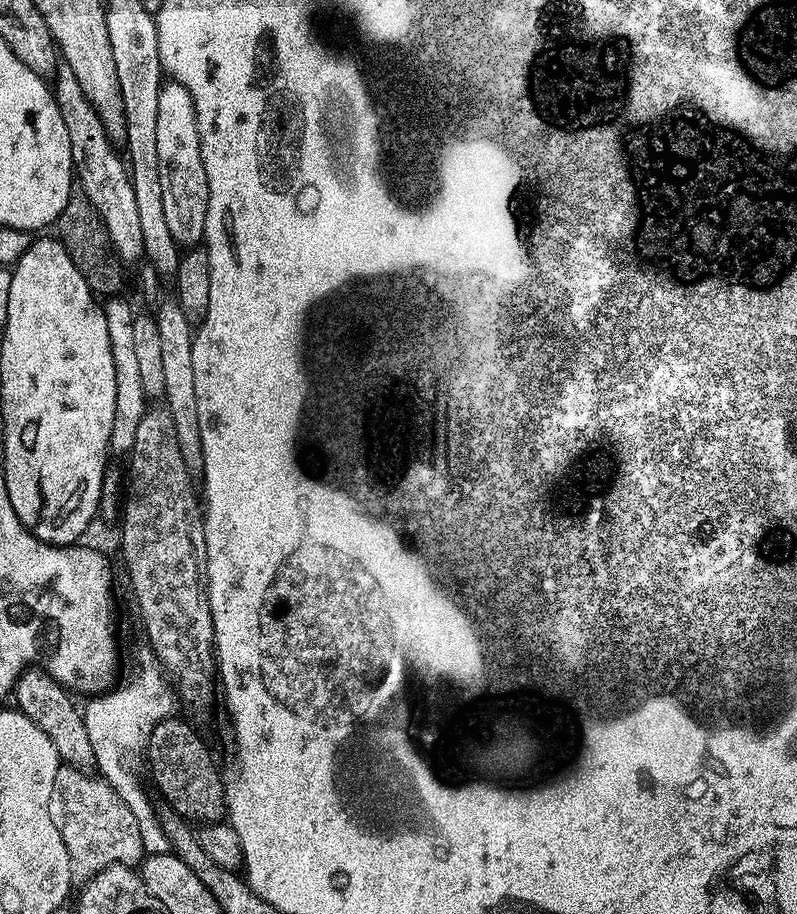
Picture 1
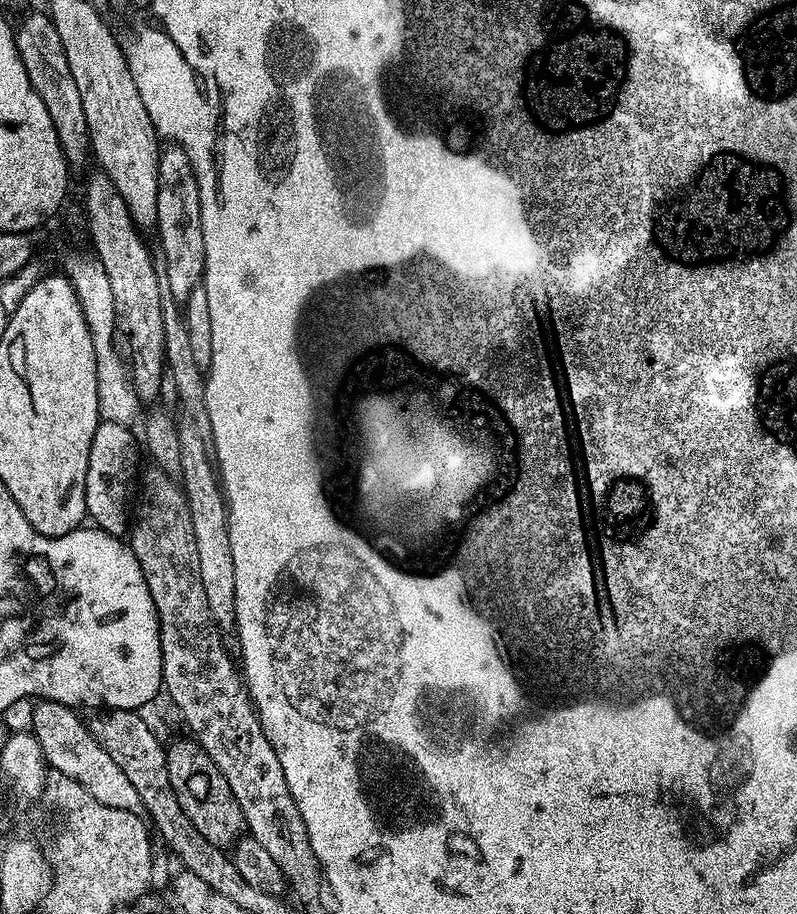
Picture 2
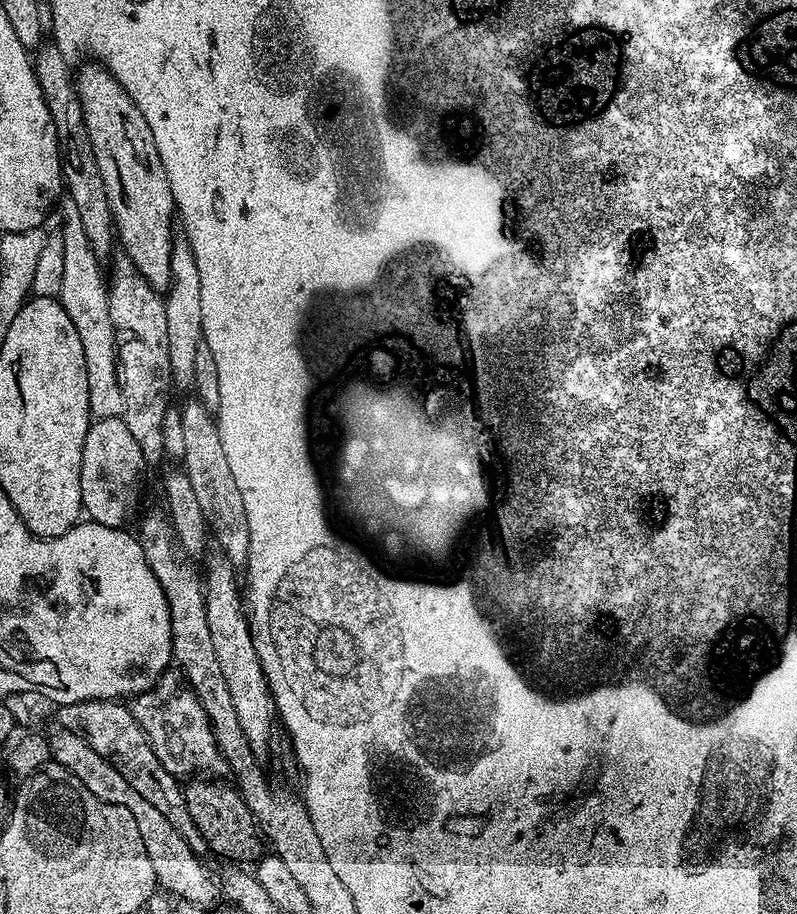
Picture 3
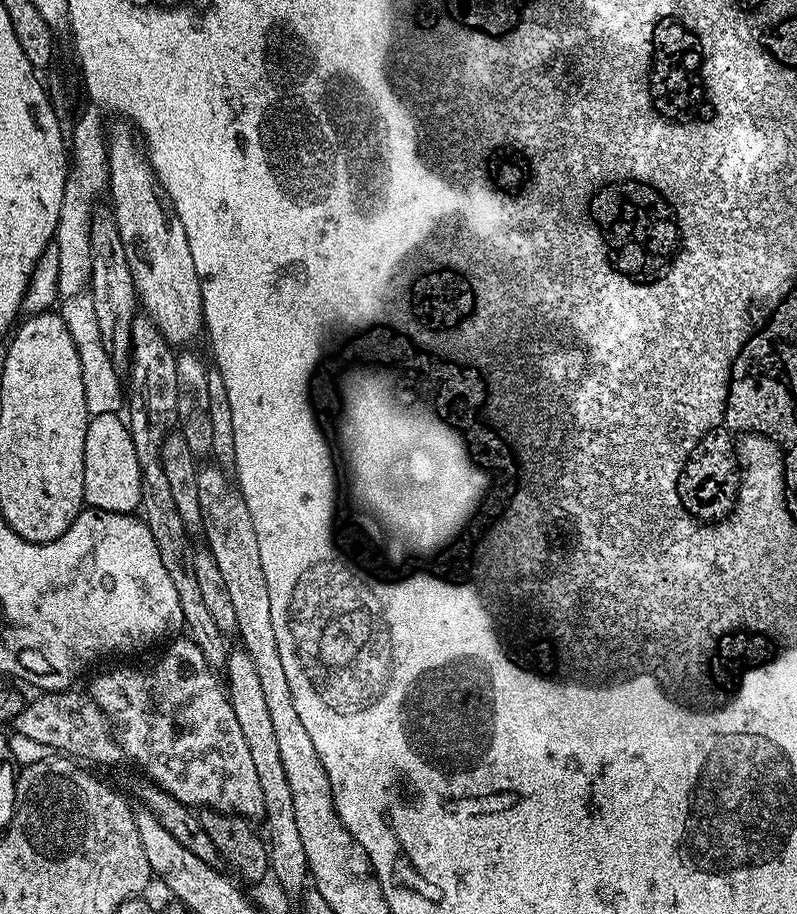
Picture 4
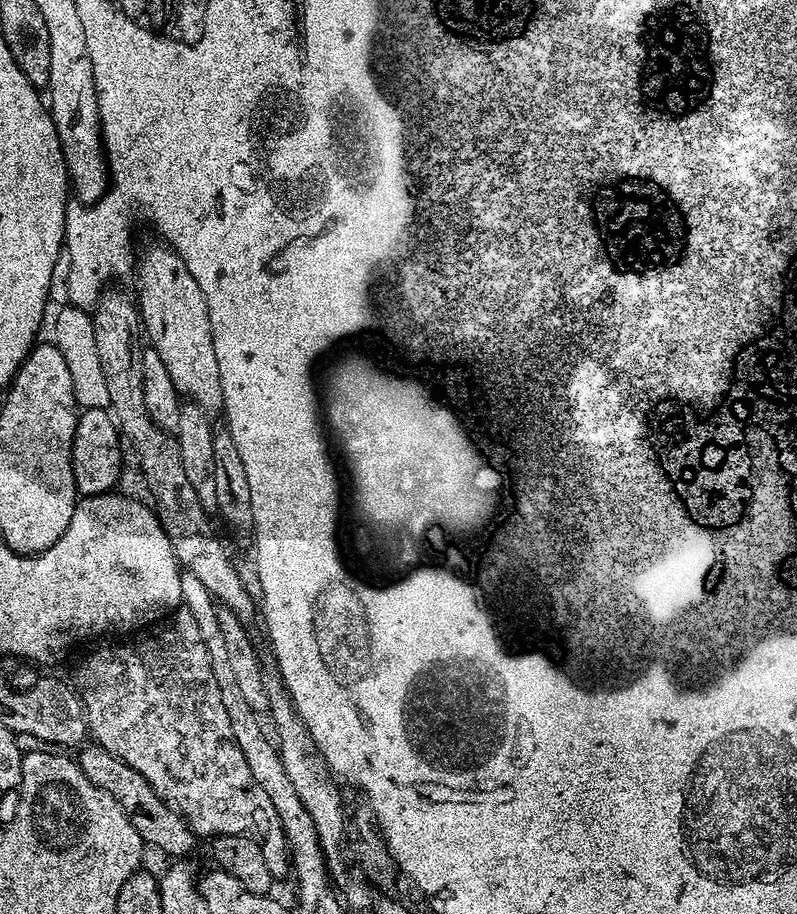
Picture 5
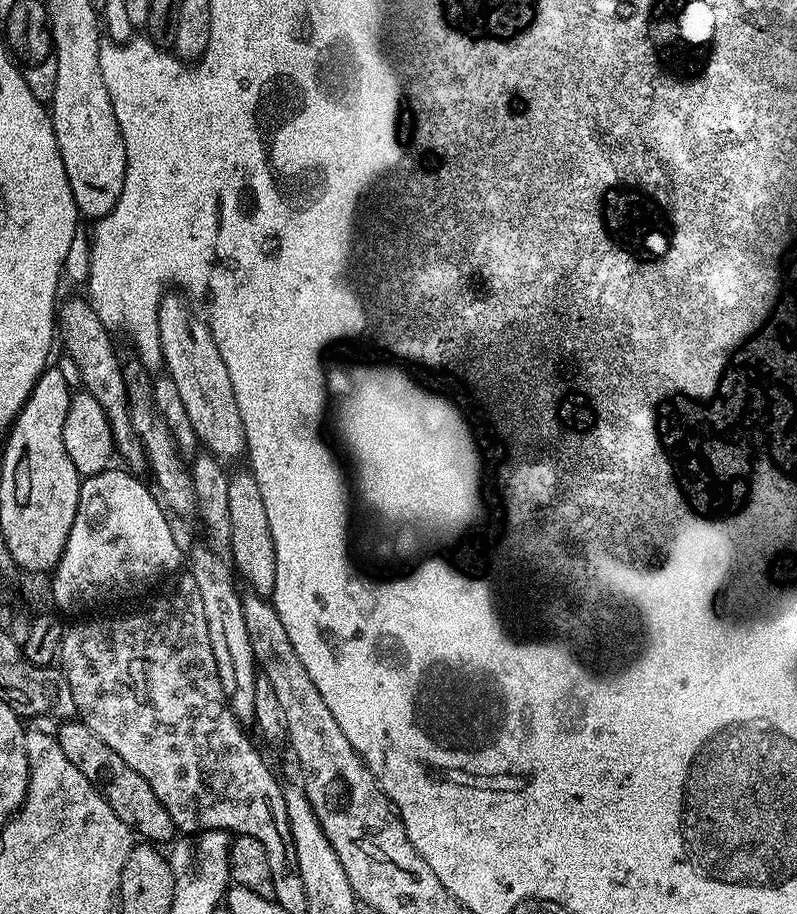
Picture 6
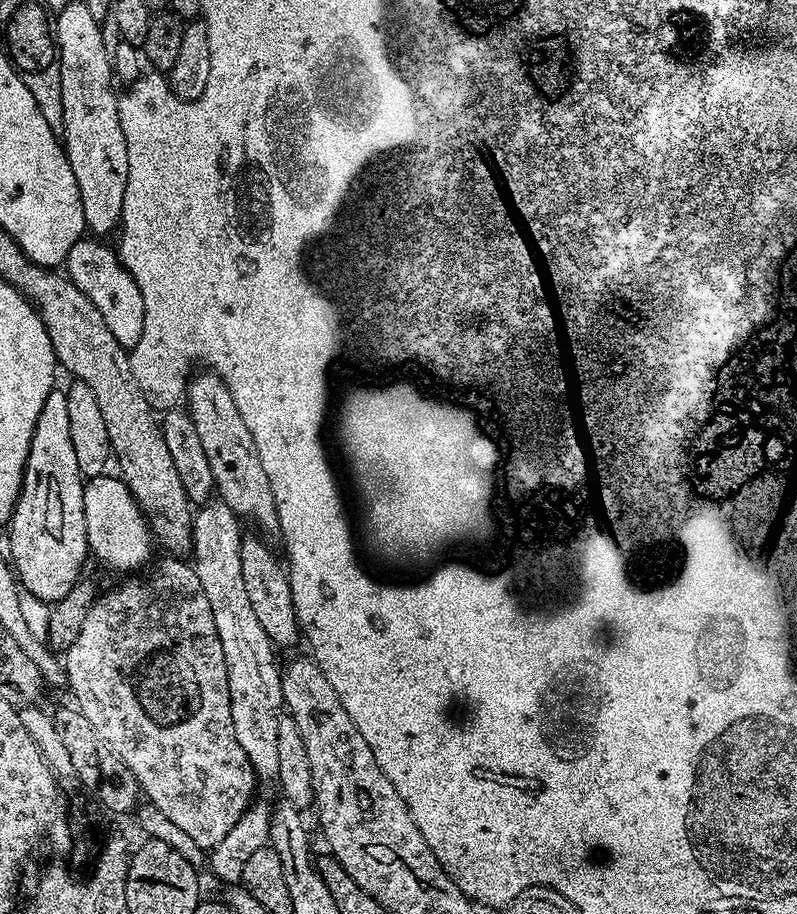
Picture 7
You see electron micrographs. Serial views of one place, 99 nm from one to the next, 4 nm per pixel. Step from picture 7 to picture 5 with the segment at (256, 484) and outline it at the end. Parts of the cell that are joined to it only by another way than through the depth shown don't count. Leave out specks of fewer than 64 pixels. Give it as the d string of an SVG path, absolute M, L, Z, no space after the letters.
M171 246L164 248L152 248L144 257L138 260L138 272L140 270L140 296L138 295L138 307L143 331L146 340L156 353L166 362L166 370L170 370L170 378L181 397L187 398L193 404L200 404L209 413L219 413L224 406L224 394L222 392L222 378L218 370L218 354L214 350L214 338L212 337L212 323L208 317L208 303L204 297L204 291L198 286L194 274L186 266L184 259L177 254Z

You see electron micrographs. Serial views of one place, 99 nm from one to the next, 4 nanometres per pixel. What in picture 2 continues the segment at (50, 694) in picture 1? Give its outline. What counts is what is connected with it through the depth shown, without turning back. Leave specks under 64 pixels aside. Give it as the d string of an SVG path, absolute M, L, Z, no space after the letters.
M45 699L33 704L36 705L32 708L30 732L35 736L38 746L41 747L45 765L51 771L66 774L66 778L74 778L74 782L78 782L78 786L94 794L94 798L98 798L102 806L114 806L118 810L137 814L144 812L142 798L138 798L138 790L134 790L126 774L122 774L120 767L115 764L114 758L110 758L110 754L106 754L106 750L98 746L87 723L83 719L80 721L75 707L68 707Z

